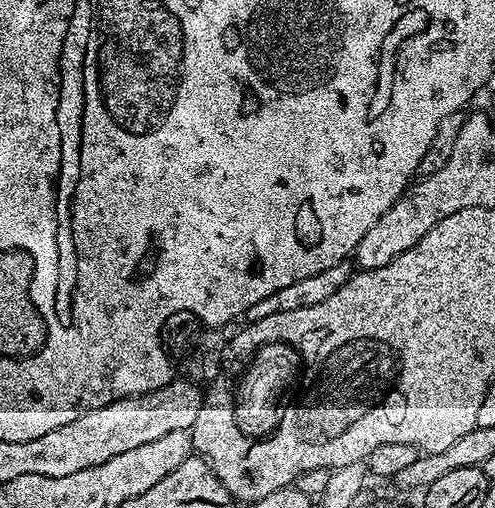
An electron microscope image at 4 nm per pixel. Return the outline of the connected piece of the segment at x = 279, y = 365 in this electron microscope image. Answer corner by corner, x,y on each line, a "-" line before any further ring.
269,343
256,351
252,362
246,369
240,381
237,380
234,392
234,420
238,431
251,439
266,438
271,434
284,415
280,410
282,395
297,380
301,370
301,355
287,343

